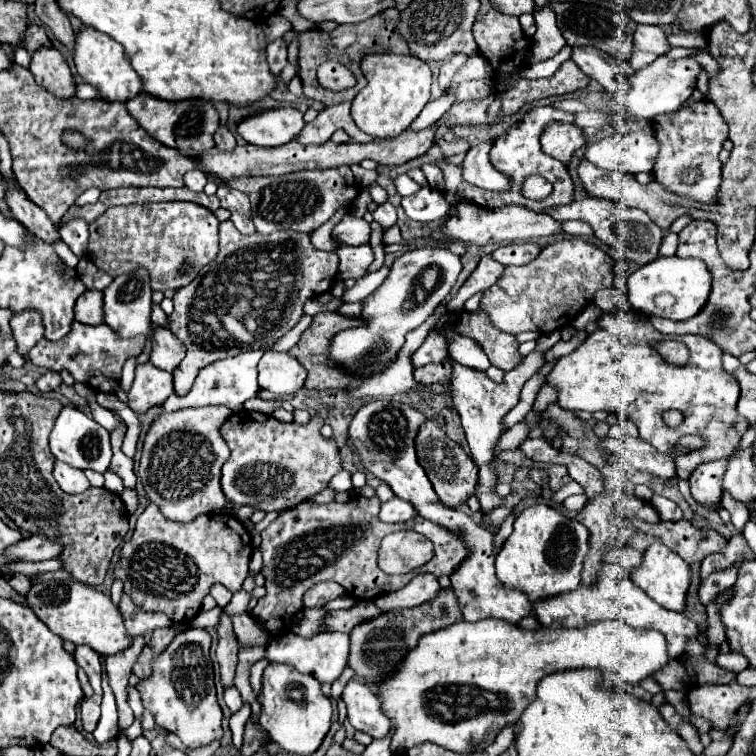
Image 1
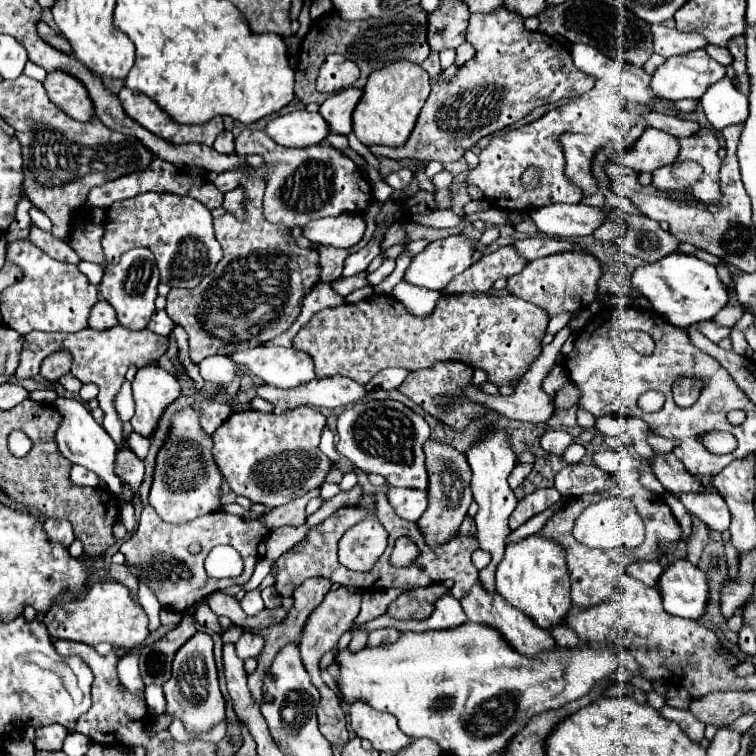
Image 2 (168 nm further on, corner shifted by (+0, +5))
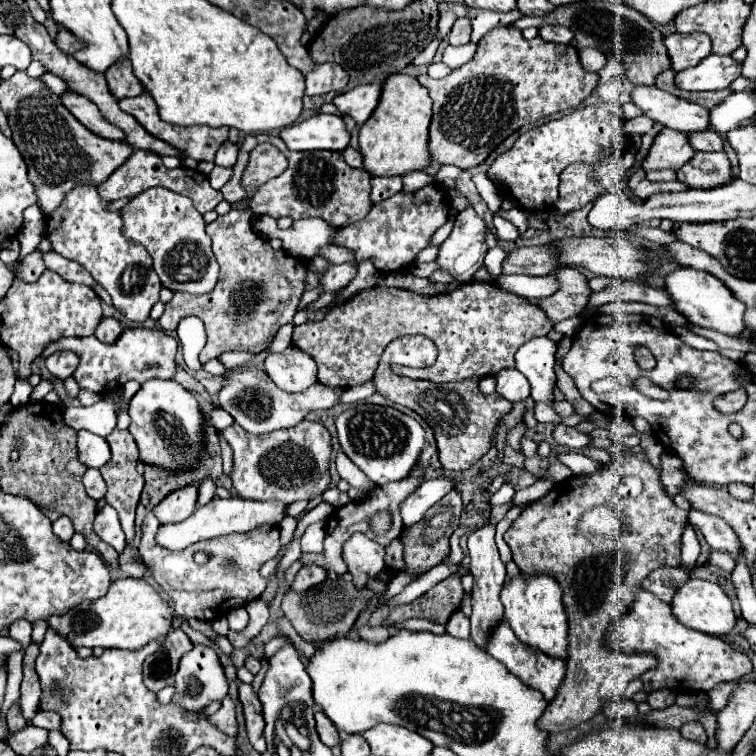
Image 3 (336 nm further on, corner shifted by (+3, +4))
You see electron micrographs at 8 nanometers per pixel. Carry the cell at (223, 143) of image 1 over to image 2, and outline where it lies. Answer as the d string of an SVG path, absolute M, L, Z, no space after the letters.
M231 131L219 133L219 137L215 139L213 147L215 147L217 151L221 151L221 153L231 153L231 151L235 151L235 139L233 139Z

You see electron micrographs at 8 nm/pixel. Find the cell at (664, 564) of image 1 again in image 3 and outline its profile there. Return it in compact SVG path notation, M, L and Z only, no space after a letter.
M690 578L676 592L676 596L672 600L672 612L688 628L694 628L694 630L698 630L702 634L710 634L710 636L726 636L732 632L732 628L736 624L732 602L724 594L724 590L714 582L706 582L706 580L698 580L698 578Z

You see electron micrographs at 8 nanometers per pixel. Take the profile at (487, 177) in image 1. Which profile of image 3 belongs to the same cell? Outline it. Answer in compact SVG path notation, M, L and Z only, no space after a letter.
M474 208L460 212L452 234L444 244L440 244L440 254L436 258L440 270L450 272L458 282L470 282L482 268L482 260L488 252L486 232L488 226L480 216L476 216Z

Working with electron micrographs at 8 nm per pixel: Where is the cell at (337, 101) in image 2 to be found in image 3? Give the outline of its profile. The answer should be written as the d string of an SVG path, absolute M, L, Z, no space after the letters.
M382 84L356 86L344 94L338 94L334 98L334 104L344 116L352 116L356 124L364 124L380 102L380 90L382 90Z

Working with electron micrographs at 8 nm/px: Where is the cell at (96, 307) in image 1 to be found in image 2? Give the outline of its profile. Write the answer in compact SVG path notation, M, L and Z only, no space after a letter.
M99 299L99 301L91 307L89 327L91 327L91 329L97 329L97 331L103 331L103 329L115 327L115 325L117 325L117 317L115 317L113 307L111 307L105 299Z

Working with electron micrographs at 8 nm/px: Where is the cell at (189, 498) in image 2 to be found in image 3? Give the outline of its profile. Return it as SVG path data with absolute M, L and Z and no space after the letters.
M186 486L182 490L176 490L168 494L152 512L158 518L160 524L172 524L182 522L196 510L196 498L198 498L198 486Z

